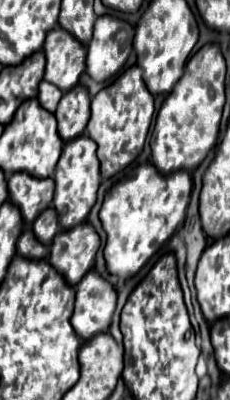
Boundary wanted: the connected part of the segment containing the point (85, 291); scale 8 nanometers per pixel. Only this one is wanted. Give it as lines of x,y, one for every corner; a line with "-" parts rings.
91,269
75,287
75,313
71,325
81,339
91,339
97,333
105,333
111,325
111,317
117,303
117,293
109,281
105,281
95,269

